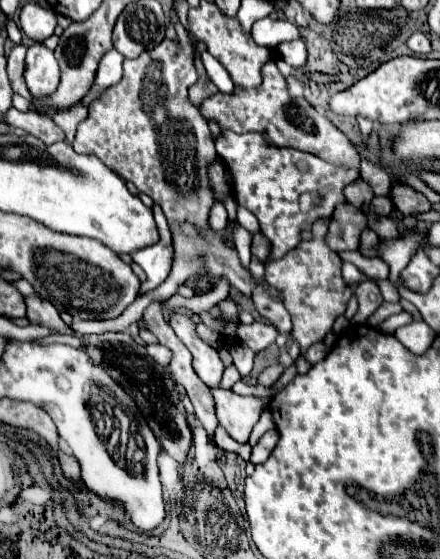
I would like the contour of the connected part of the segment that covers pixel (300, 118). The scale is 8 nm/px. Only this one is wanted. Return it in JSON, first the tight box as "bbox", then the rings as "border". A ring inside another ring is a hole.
{"bbox":[199,61,359,167],"border":[[[267,61],[261,67],[263,83],[255,89],[243,89],[235,87],[231,95],[215,93],[213,97],[205,99],[199,105],[199,111],[205,121],[217,121],[221,131],[233,131],[233,133],[247,133],[255,131],[265,137],[269,145],[275,147],[295,147],[307,153],[317,153],[325,161],[339,163],[339,165],[351,165],[359,167],[359,155],[355,153],[355,147],[347,139],[345,133],[341,133],[325,115],[317,113],[307,99],[299,97],[293,99],[287,89],[287,81],[277,69],[273,61]]]}

